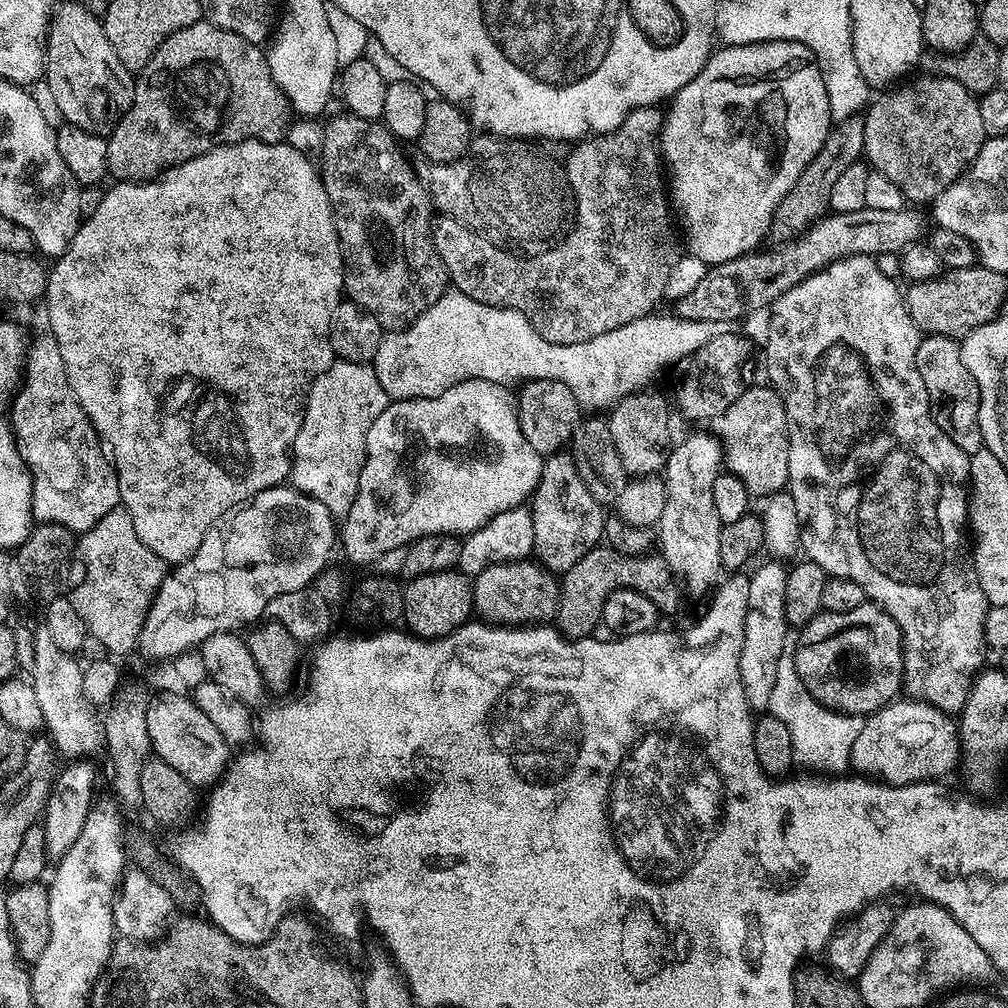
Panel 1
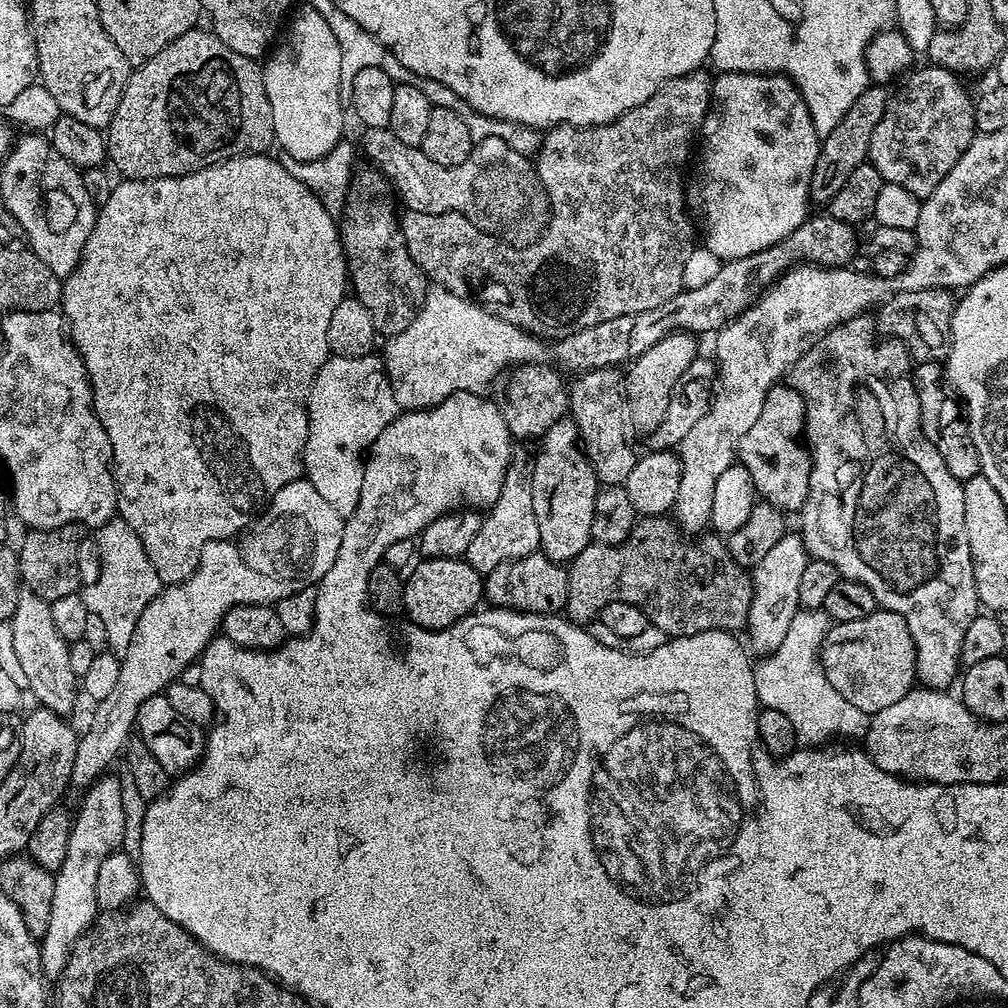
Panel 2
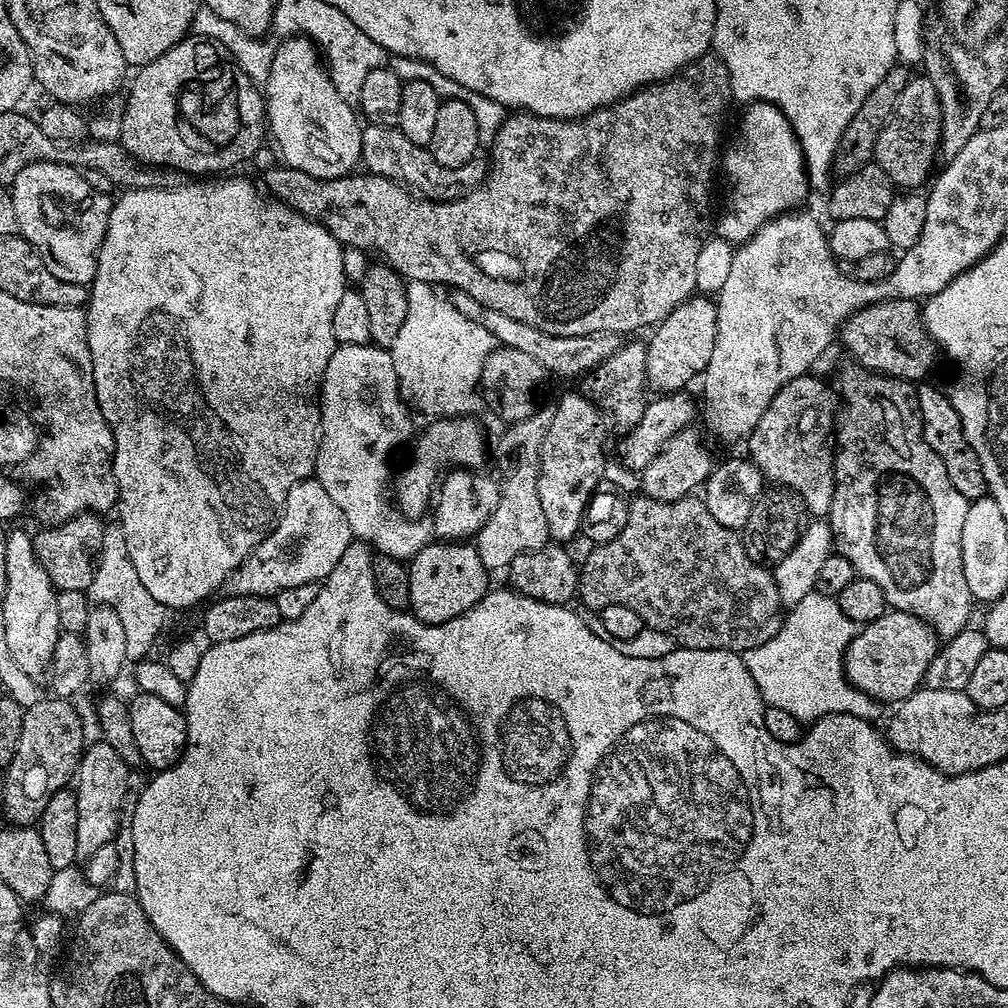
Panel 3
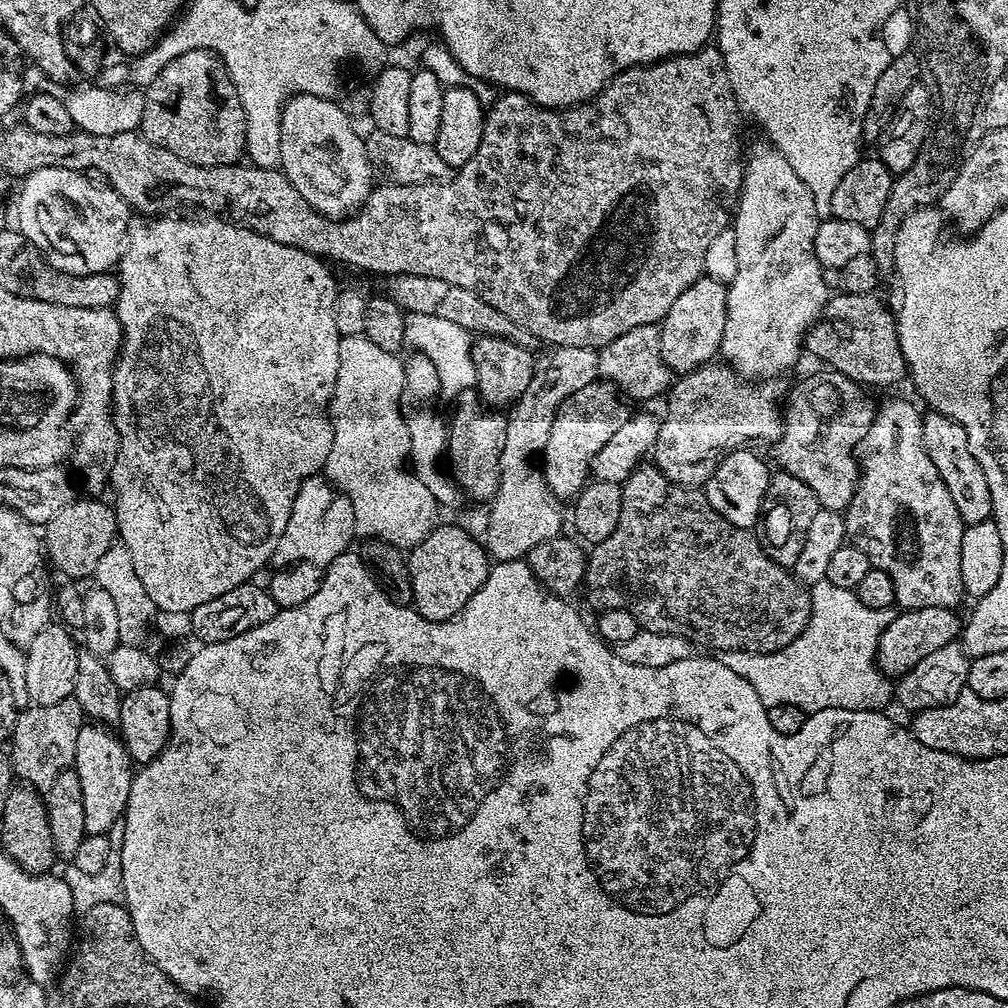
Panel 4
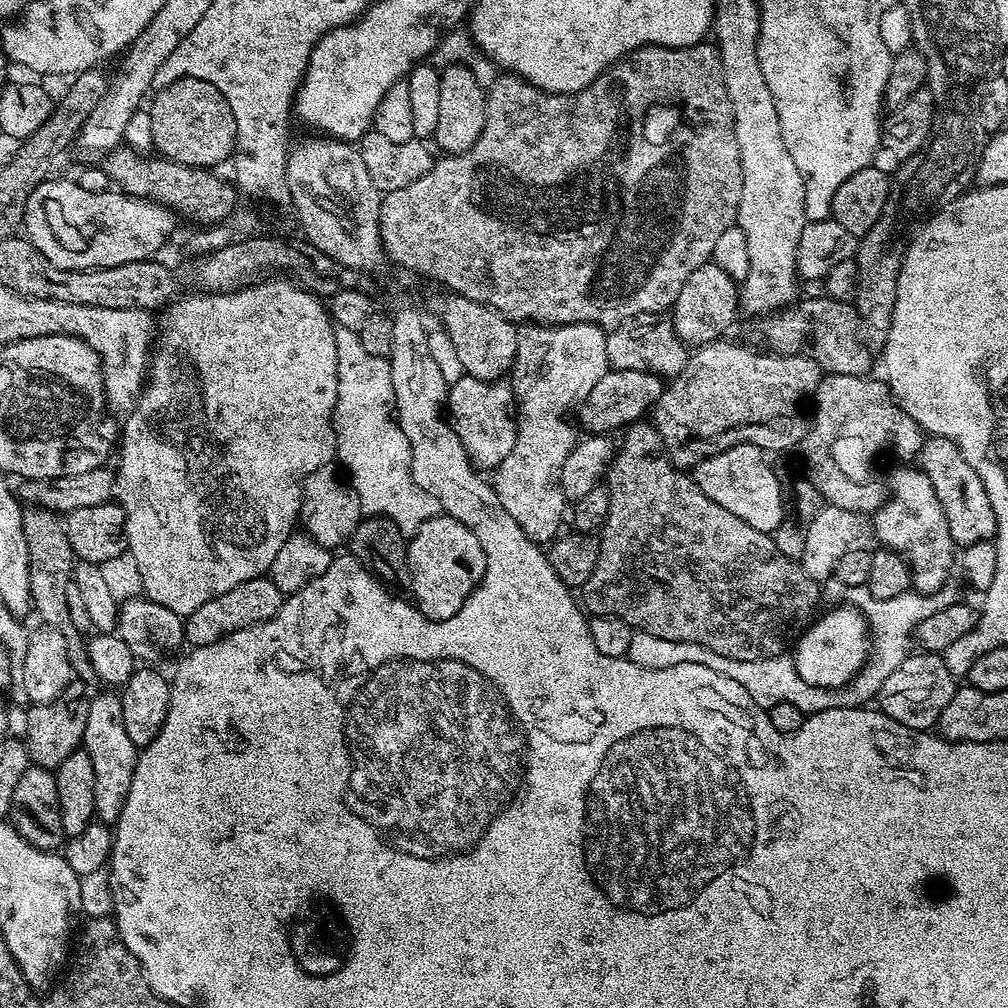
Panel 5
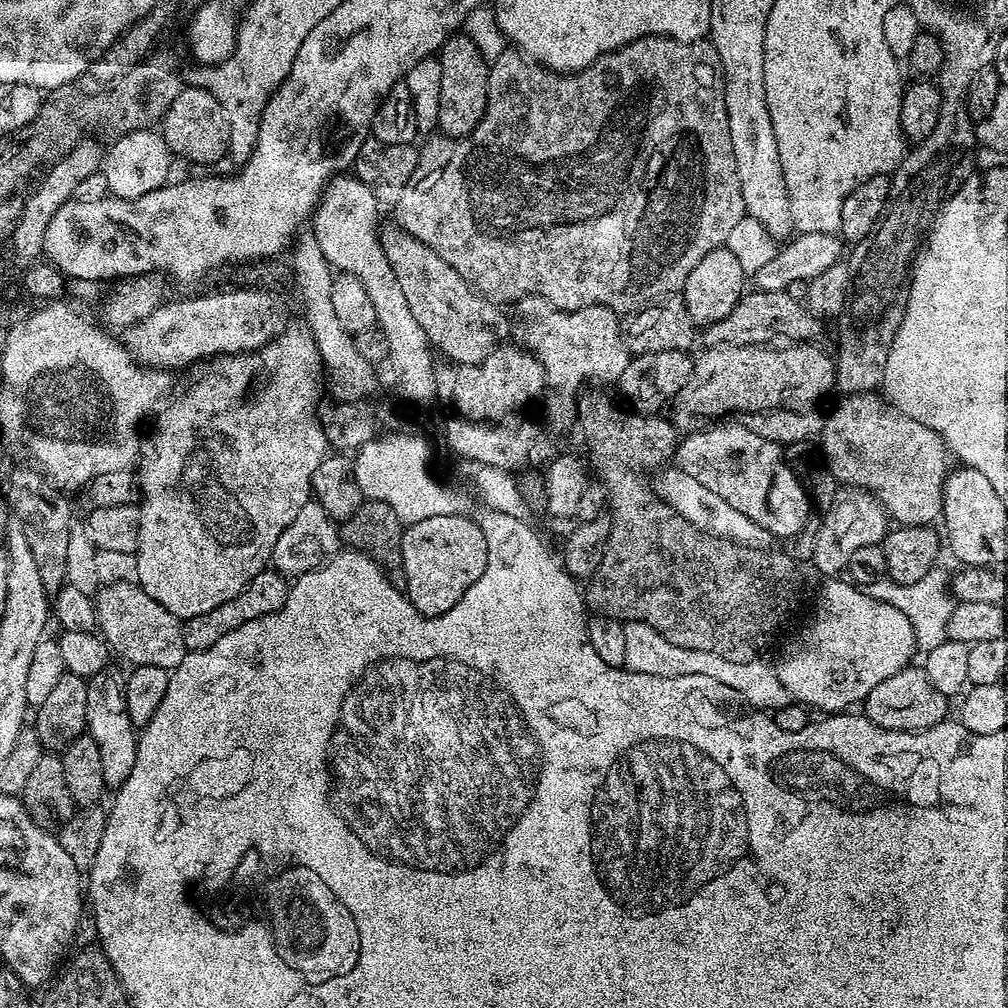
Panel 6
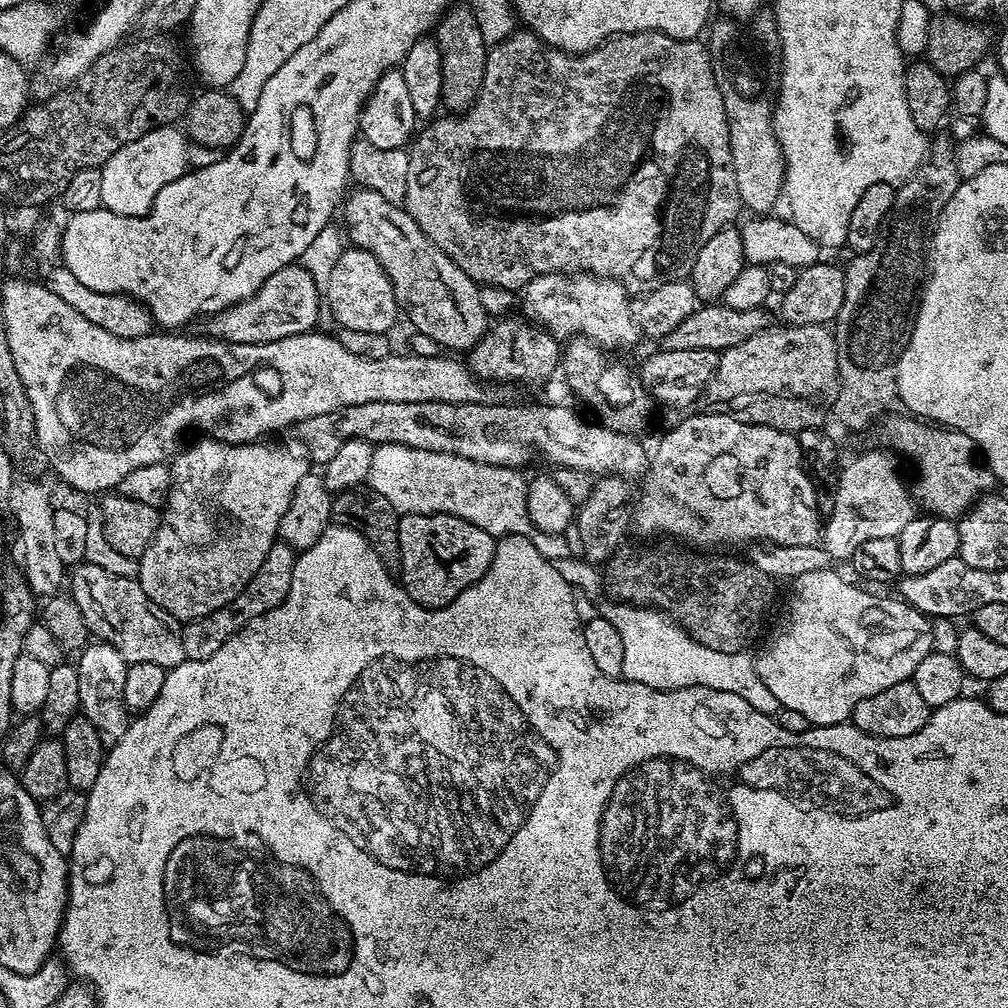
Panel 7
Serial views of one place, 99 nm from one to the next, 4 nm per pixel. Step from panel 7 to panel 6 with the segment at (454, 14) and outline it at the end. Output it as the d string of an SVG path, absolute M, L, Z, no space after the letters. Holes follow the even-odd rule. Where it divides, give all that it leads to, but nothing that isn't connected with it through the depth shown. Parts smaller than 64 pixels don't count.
M453 34L440 48L438 59L442 66L438 129L443 135L453 138L471 136L486 110L489 61L478 54L478 46L474 46L474 42L463 34Z

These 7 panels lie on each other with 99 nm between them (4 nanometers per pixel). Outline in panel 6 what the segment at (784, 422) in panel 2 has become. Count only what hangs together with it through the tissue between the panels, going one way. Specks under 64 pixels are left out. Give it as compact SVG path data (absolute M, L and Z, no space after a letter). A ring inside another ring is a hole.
M849 392L824 417L824 429L818 437L822 464L841 485L863 488L873 493L884 511L897 525L923 528L937 523L944 515L944 483L950 471L950 449L930 426L914 422L910 414L902 414L883 395L876 392Z

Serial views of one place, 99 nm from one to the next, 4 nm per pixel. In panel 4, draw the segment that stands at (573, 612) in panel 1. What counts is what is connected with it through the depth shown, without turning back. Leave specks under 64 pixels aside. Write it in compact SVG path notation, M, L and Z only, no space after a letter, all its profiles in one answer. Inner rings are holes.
M641 466L635 468L630 478L622 485L622 514L618 518L618 526L614 526L614 534L610 534L610 538L595 545L587 553L588 569L584 572L583 587L588 588L588 600L593 604L593 609L630 610L630 614L634 614L634 618L645 632L681 636L693 646L702 644L706 647L703 649L711 650L716 654L730 650L777 652L790 646L790 642L794 642L794 638L798 638L798 634L802 634L802 630L808 625L808 619L812 613L812 598L809 589L801 584L789 569L769 558L768 549L752 535L749 529L734 526L729 520L722 518L722 514L718 514L718 510L710 506L710 502L704 497L700 488L683 488L680 484L671 484L655 466Z

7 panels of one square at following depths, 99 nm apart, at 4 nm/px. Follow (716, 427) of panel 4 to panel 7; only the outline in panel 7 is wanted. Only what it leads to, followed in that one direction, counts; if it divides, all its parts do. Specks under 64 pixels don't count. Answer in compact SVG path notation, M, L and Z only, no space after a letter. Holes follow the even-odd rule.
M793 324L791 326L769 326L756 332L746 342L720 353L718 370L710 378L702 397L707 405L714 398L732 396L736 392L762 390L778 392L792 390L798 394L812 394L824 398L826 404L836 403L838 386L838 346L831 327L822 324Z

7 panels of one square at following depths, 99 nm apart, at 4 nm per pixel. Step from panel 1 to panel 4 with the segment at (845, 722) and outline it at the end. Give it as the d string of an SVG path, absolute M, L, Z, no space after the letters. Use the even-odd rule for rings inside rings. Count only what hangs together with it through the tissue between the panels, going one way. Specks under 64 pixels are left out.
M826 579L811 585L812 613L808 625L786 646L777 652L743 652L730 650L719 653L718 659L722 666L730 666L734 674L746 678L750 686L754 686L754 694L770 709L779 704L798 706L805 714L811 714L827 708L842 710L870 710L879 712L893 703L894 684L876 667L876 647L884 627L892 621L892 608L870 610L870 606L862 606L862 602L853 590L842 590L842 586L833 586Z

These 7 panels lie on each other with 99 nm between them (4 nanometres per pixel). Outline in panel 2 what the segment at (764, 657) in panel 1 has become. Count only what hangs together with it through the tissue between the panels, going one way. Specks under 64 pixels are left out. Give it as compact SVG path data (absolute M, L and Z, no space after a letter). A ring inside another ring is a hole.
M785 534L782 542L776 543L766 554L766 558L762 558L762 562L758 562L758 566L751 569L752 601L750 602L746 633L748 632L749 640L747 640L747 643L753 653L767 654L778 650L778 646L782 646L782 638L786 638L786 630L790 630L790 622L794 622L797 612L801 611L801 606L798 602L798 581L801 580L802 570L806 570L810 557L808 549L804 546L803 535L795 535Z

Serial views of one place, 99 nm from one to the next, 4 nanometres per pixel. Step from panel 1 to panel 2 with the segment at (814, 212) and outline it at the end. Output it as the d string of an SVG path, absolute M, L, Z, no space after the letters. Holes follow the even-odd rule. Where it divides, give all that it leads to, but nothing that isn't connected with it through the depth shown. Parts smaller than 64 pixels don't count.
M870 86L858 94L854 106L842 114L842 122L830 130L830 134L823 137L820 142L820 153L814 162L814 174L810 178L810 190L808 195L813 205L826 206L838 194L838 189L850 178L850 170L858 170L860 164L868 159L868 143L874 135L874 126L882 114L886 114L886 106L890 99L890 92L884 86Z

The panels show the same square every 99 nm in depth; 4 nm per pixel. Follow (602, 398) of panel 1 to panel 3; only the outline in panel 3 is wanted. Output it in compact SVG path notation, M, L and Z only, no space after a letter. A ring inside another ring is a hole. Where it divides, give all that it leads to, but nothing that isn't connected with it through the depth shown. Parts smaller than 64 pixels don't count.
M410 280L406 287L406 322L402 322L402 330L398 330L390 349L400 397L409 409L427 418L459 417L478 400L482 366L497 347L496 339L486 326L478 326L478 322L459 312L447 295L439 296L433 285Z

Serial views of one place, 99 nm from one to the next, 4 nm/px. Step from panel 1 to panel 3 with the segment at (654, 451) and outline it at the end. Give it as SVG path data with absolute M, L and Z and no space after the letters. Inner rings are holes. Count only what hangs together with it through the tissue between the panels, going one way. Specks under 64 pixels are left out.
M693 294L655 325L652 334L646 340L647 387L657 388L655 391L660 394L687 389L687 384L706 370L706 362L710 362L714 350L714 337L718 334L715 303L707 295Z

